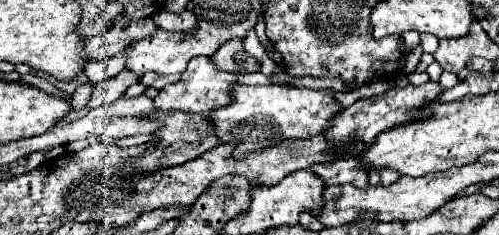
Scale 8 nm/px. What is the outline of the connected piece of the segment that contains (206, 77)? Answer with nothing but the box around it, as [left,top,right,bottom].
[154,52,260,114]

